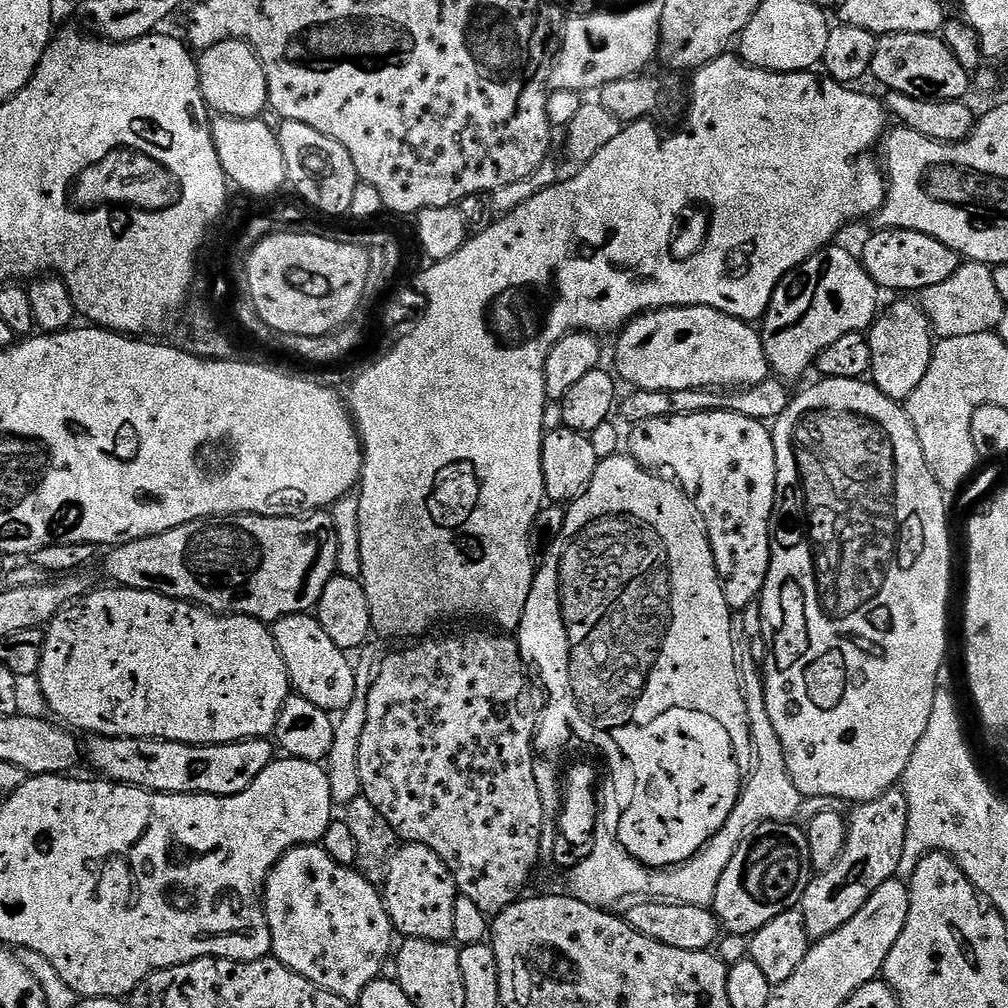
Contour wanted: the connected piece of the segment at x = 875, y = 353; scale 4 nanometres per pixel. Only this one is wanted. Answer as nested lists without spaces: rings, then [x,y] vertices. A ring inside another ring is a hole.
[[[900,298],[897,304],[892,304],[877,319],[870,329],[872,346],[871,383],[876,385],[882,394],[886,394],[897,402],[907,401],[910,394],[926,378],[926,370],[930,370],[932,353],[934,351],[934,333],[932,323],[920,308],[919,303],[908,298]]]

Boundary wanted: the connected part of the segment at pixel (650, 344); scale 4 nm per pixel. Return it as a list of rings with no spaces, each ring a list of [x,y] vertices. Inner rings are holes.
[[[694,306],[693,308],[660,308],[656,312],[645,312],[643,316],[637,316],[631,323],[625,325],[623,330],[619,333],[618,339],[620,341],[616,344],[616,368],[615,371],[620,371],[619,379],[625,380],[633,389],[640,389],[642,391],[684,391],[694,389],[717,389],[717,390],[737,390],[750,389],[756,384],[762,383],[769,379],[770,369],[768,367],[768,359],[764,353],[764,343],[760,341],[760,333],[747,320],[739,320],[725,312],[719,312],[713,308],[706,306]]]

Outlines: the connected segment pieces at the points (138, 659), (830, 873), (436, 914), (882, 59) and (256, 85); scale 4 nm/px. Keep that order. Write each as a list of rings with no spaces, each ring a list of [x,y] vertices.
[[[119,586],[111,587],[104,588],[101,592],[89,591],[86,598],[81,599],[75,606],[65,607],[50,621],[44,632],[44,649],[38,681],[40,680],[40,692],[44,695],[49,710],[53,712],[51,715],[57,721],[65,720],[65,722],[60,722],[67,725],[69,729],[81,728],[92,736],[129,736],[135,740],[173,740],[179,744],[233,744],[239,740],[268,738],[275,733],[280,711],[290,694],[290,681],[286,662],[278,650],[271,627],[265,621],[255,620],[249,616],[221,616],[209,612],[206,608],[190,604],[186,600],[175,600],[157,592],[143,592]]]
[[[899,787],[892,788],[870,802],[855,805],[851,810],[852,816],[847,817],[848,840],[844,843],[838,862],[834,862],[830,870],[813,875],[806,886],[806,894],[802,894],[800,899],[798,911],[806,922],[806,934],[812,942],[846,926],[846,922],[850,922],[850,918],[854,918],[862,906],[866,906],[870,894],[874,894],[882,882],[896,876],[898,862],[902,862],[908,817],[903,791]]]
[[[401,843],[388,859],[382,895],[393,929],[399,935],[401,932],[401,937],[443,944],[452,940],[458,889],[450,870],[434,850],[421,844]]]
[[[890,34],[876,41],[871,79],[885,84],[888,92],[906,94],[910,98],[950,102],[965,99],[972,88],[971,75],[952,53],[952,48],[939,35],[930,34]]]
[[[223,40],[218,46],[210,46],[199,53],[200,89],[204,100],[213,113],[233,116],[239,120],[255,120],[260,111],[268,108],[266,74],[254,54],[254,50],[243,40]]]

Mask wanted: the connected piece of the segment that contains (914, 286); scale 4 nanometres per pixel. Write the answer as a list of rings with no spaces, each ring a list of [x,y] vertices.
[[[880,228],[865,242],[862,263],[877,288],[900,292],[896,294],[918,294],[924,288],[946,282],[946,278],[959,270],[962,257],[950,250],[950,246],[942,246],[938,238],[930,238],[914,230]]]

